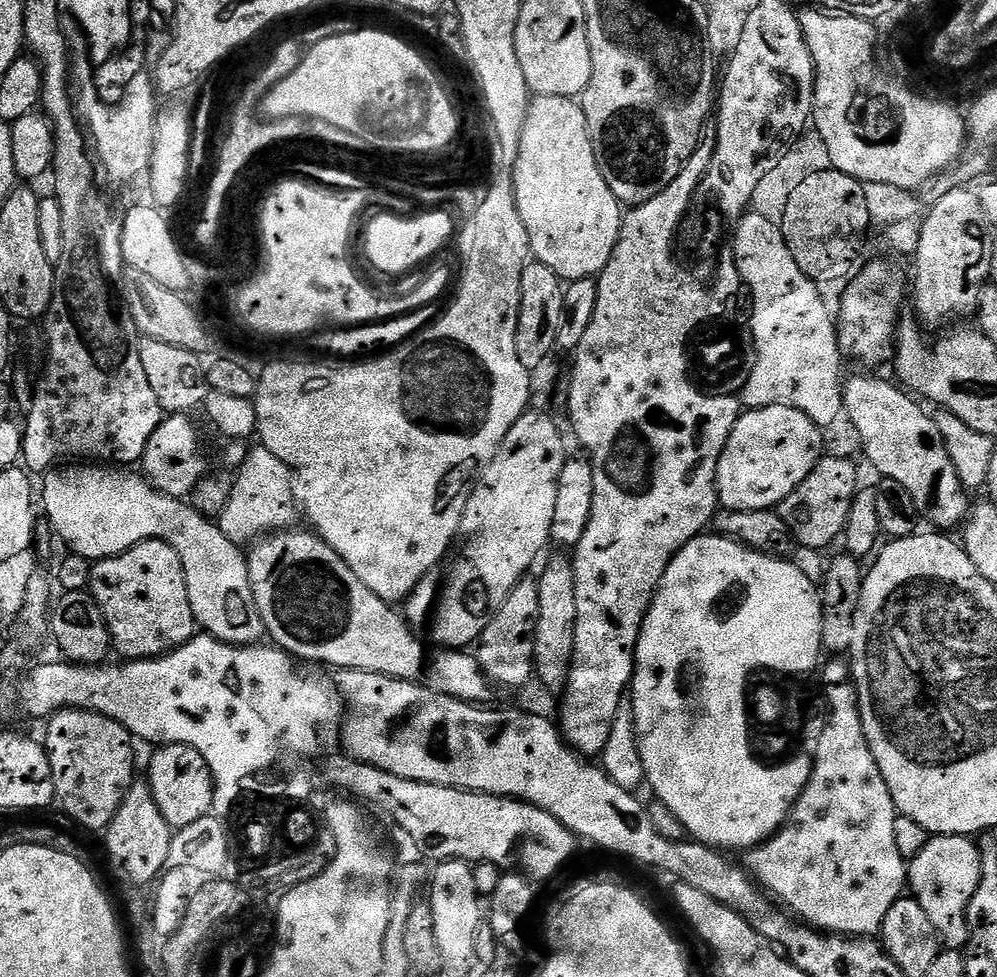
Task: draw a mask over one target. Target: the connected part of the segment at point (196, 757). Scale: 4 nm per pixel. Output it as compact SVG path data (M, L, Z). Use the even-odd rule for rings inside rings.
M165 744L153 752L156 753L148 764L146 782L152 787L154 800L168 825L179 830L209 815L212 812L214 781L202 754L188 744Z

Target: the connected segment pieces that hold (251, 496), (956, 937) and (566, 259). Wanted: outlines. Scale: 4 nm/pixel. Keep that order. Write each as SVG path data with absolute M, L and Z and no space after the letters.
M262 446L249 447L246 462L242 462L242 466L235 473L228 505L218 517L220 529L226 534L226 538L230 538L237 546L243 545L243 540L255 541L267 533L287 529L291 525L288 523L295 518L296 512L298 516L298 499L292 469L287 468L278 458L274 458L270 450Z
M932 836L928 845L907 865L907 887L922 910L926 910L926 918L930 918L930 926L934 926L944 948L960 950L968 942L968 907L980 885L980 850L972 843L966 836Z
M536 96L529 103L512 181L518 214L522 218L522 226L526 226L528 231L531 255L539 263L554 270L564 282L581 280L587 276L599 277L606 262L610 262L610 254L614 254L614 246L618 242L622 205L610 186L606 186L606 178L602 178L602 170L592 149L586 114L573 97Z

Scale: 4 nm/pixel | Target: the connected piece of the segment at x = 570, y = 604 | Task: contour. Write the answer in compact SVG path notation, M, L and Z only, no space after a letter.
M556 556L538 576L538 630L534 634L534 676L548 692L563 693L568 687L568 675L572 669L574 634L578 618L578 602L574 586L574 570L569 557Z

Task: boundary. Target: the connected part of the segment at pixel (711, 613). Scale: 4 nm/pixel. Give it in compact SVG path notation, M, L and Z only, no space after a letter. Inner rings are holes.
M701 534L694 537L672 559L670 566L666 566L666 574L662 574L656 593L652 596L652 605L648 608L644 625L640 631L640 637L636 643L636 671L632 674L632 683L630 685L632 722L636 730L638 750L642 754L642 766L644 767L644 779L647 787L652 788L655 797L661 803L667 805L668 809L675 814L685 833L691 839L701 844L707 844L709 848L717 850L740 848L739 850L747 850L769 840L783 828L789 812L796 805L796 800L804 793L804 788L808 784L808 777L812 774L814 760L811 755L793 755L790 762L784 762L776 766L780 768L767 768L766 765L759 764L756 761L754 744L744 744L744 672L748 672L748 668L752 668L752 664L776 664L776 668L801 668L805 674L811 674L816 668L816 663L818 663L818 668L821 663L820 652L822 653L824 648L822 606L820 605L821 589L817 587L813 580L806 578L806 574L802 574L802 570L798 570L798 566L792 563L791 559L767 556L761 552L755 552L754 549L747 548L745 544L739 544L737 540L731 540L728 536L708 535ZM735 584L741 584L744 587L744 597L741 598L736 613L723 620L716 613L716 603L719 602L720 595L727 588L734 587Z

